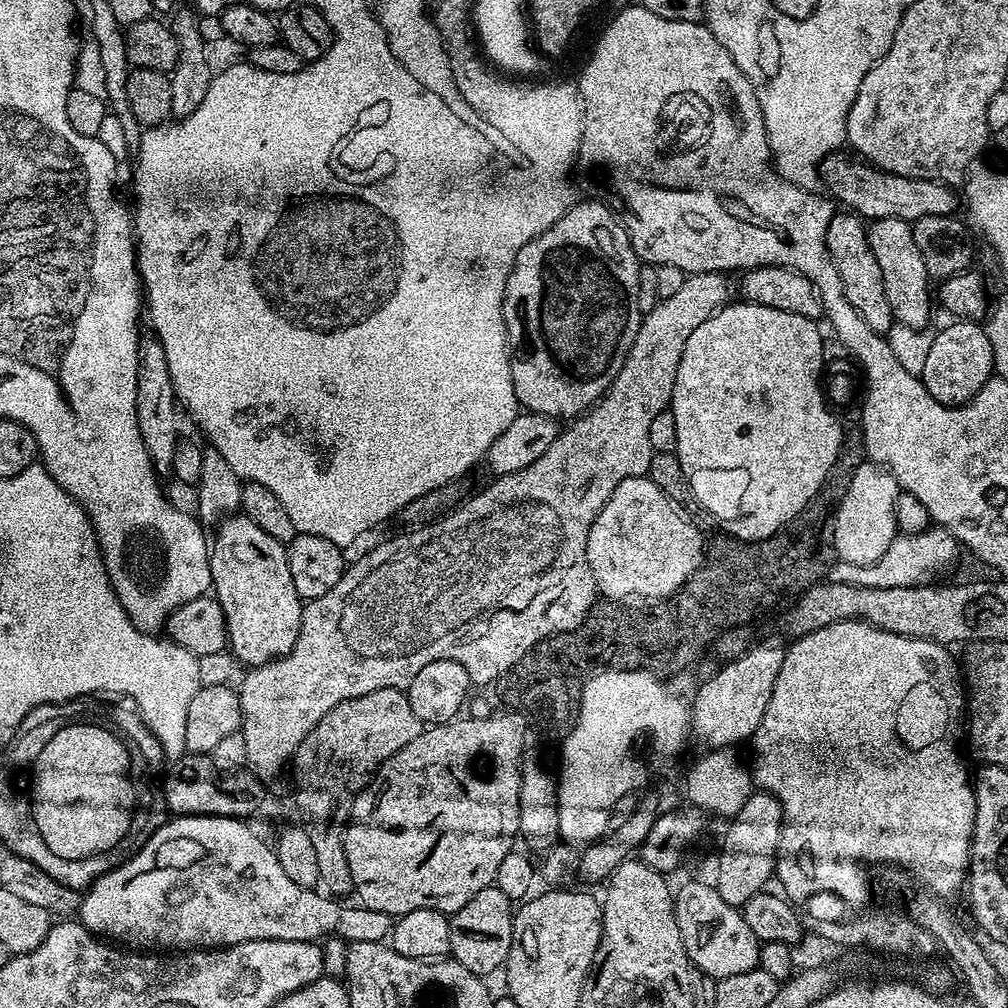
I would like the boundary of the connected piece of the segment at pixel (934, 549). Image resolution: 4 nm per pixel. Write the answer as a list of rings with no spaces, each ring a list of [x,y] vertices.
[[[929,526],[924,531],[910,534],[897,534],[886,546],[885,553],[876,564],[845,564],[836,562],[831,565],[830,576],[843,584],[866,586],[867,588],[910,588],[927,581],[927,576],[935,568],[944,568],[956,556],[956,539],[945,528]]]

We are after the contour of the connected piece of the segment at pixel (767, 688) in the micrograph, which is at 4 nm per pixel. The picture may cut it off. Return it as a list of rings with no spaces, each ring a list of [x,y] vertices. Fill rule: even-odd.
[[[760,644],[757,648],[756,645],[749,647],[736,660],[721,663],[696,689],[696,697],[691,704],[691,735],[693,732],[712,750],[724,750],[743,740],[744,743],[751,741],[762,722],[762,714],[766,714],[766,706],[770,706],[774,682],[778,678],[778,670],[782,670],[784,654],[783,647]]]

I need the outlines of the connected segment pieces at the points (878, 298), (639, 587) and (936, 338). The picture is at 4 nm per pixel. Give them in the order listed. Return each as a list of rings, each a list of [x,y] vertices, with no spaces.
[[[855,214],[844,215],[848,216],[833,215],[826,230],[826,246],[834,258],[834,266],[838,266],[846,298],[853,304],[854,310],[858,310],[858,318],[862,318],[862,322],[866,322],[870,330],[886,334],[894,321],[890,302],[886,302],[886,286],[882,286],[882,270],[878,270],[874,250],[870,250],[865,221]]]
[[[627,476],[596,515],[588,535],[588,550],[600,550],[600,574],[612,574],[614,568],[614,574],[618,574],[616,578],[626,576],[626,592],[632,592],[632,588],[636,588],[636,592],[672,592],[672,588],[691,572],[694,554],[705,544],[705,539],[698,537],[695,526],[680,512],[683,512],[681,505],[666,498],[647,476]]]
[[[967,318],[952,323],[956,324],[933,335],[922,379],[928,393],[938,402],[959,406],[975,398],[978,390],[982,390],[984,383],[994,375],[994,369],[990,338],[986,338],[983,327]]]

